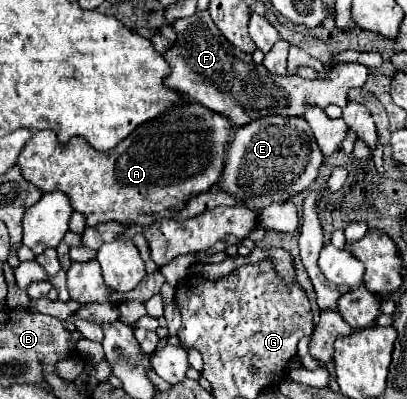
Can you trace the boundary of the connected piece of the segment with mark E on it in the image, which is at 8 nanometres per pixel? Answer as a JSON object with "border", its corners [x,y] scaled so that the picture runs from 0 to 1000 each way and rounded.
{"border":[[[651,291],[612,316],[582,321],[558,376],[543,471],[602,506],[607,521],[651,521],[666,506],[700,506],[749,476],[784,436],[794,386],[744,293]]]}

